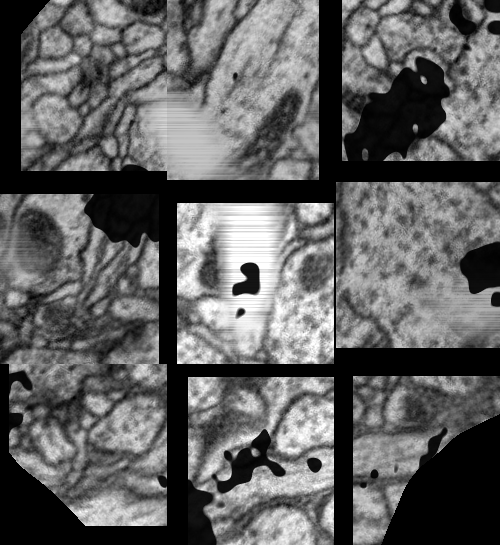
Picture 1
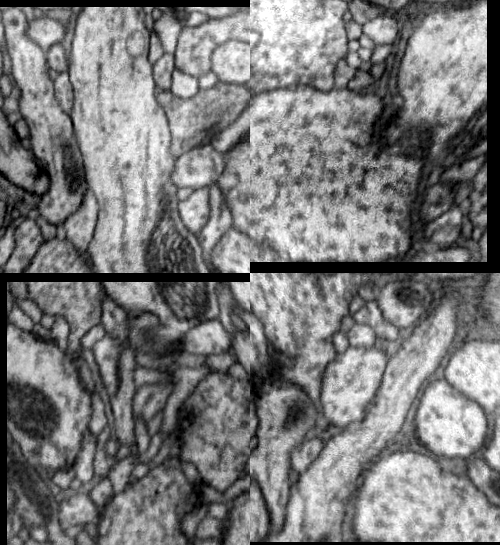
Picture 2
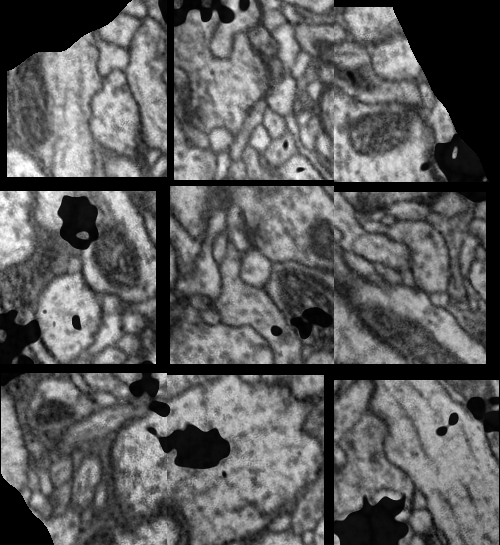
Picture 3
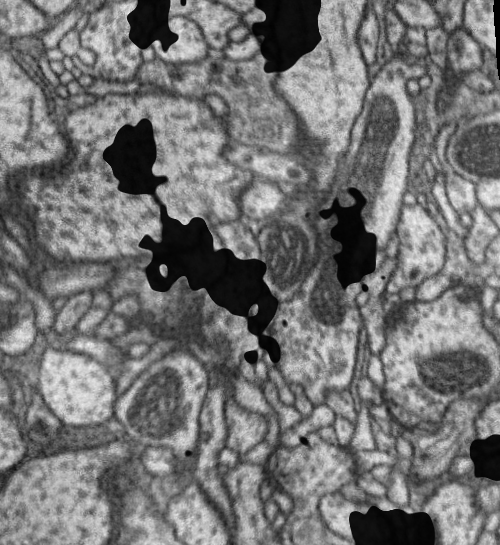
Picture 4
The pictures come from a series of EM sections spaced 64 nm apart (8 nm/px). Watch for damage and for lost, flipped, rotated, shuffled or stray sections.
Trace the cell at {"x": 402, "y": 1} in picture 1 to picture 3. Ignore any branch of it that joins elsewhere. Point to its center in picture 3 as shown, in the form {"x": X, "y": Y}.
{"x": 420, "y": 520}

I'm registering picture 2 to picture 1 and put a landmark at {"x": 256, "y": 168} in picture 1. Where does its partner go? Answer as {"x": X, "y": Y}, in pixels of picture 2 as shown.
{"x": 173, "y": 222}

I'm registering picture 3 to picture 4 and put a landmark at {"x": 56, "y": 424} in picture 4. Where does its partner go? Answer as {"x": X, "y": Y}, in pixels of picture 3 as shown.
{"x": 30, "y": 293}

